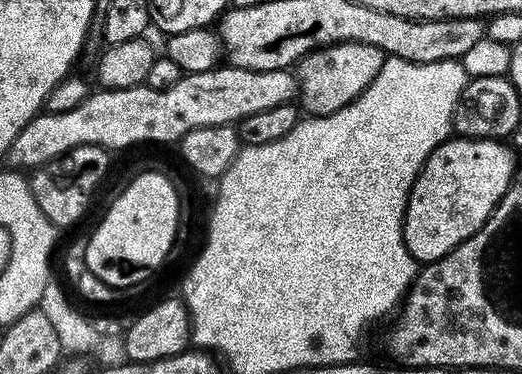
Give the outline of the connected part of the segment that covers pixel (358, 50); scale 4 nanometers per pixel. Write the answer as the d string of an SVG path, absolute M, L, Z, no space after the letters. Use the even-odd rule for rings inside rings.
M334 43L331 47L319 47L311 55L303 57L296 67L301 110L307 116L313 117L336 113L340 109L344 109L344 105L351 103L356 97L360 97L360 93L364 93L364 89L368 89L368 85L372 85L376 73L380 73L387 58L387 55L380 49L363 43Z

